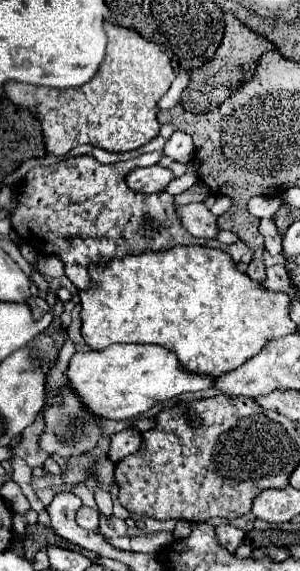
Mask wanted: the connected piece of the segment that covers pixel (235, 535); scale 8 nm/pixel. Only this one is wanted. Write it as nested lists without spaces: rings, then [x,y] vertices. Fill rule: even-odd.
[[[223,523],[223,525],[217,527],[217,539],[221,541],[221,545],[225,545],[225,547],[233,553],[233,551],[243,543],[245,531],[243,531],[243,529],[237,529],[237,527],[233,527],[233,525]]]

